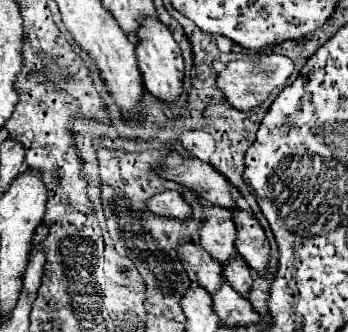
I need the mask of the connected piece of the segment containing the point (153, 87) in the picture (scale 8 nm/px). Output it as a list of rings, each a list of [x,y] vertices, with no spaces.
[[[145,19],[141,25],[141,39],[135,45],[137,59],[141,61],[141,73],[145,73],[145,89],[161,103],[177,103],[183,95],[183,57],[171,31],[159,19]]]

